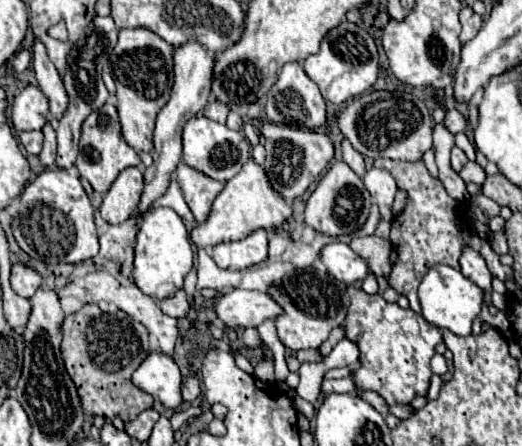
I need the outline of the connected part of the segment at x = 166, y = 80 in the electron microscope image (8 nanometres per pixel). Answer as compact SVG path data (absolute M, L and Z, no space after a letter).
M120 29L118 43L110 53L110 67L116 83L122 135L134 151L150 151L156 115L166 105L172 89L172 47L150 29Z

